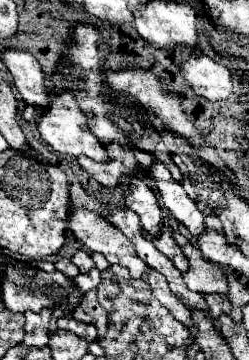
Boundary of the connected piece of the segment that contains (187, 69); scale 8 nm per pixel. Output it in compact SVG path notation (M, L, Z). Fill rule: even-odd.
M197 56L183 62L183 76L195 94L207 100L227 100L233 94L233 74L209 56Z

